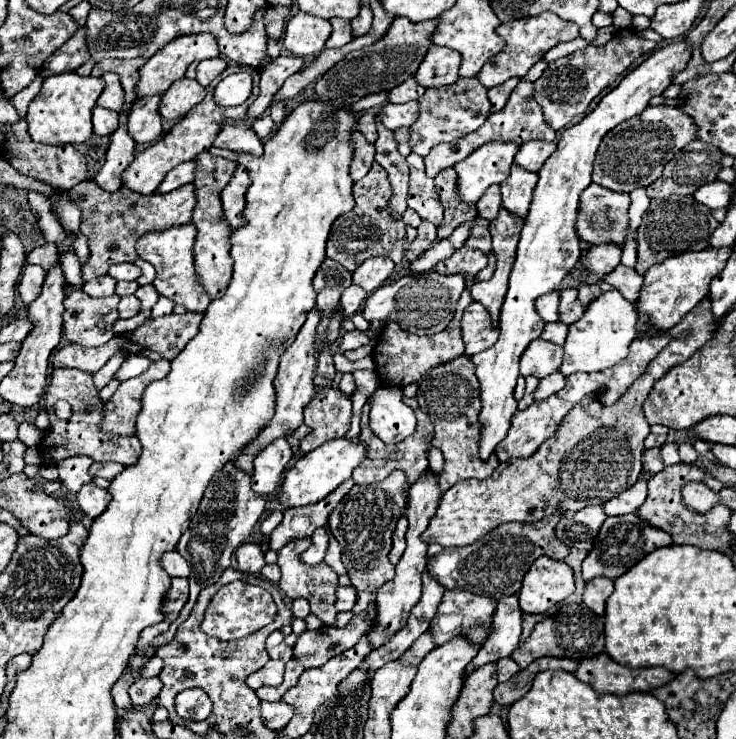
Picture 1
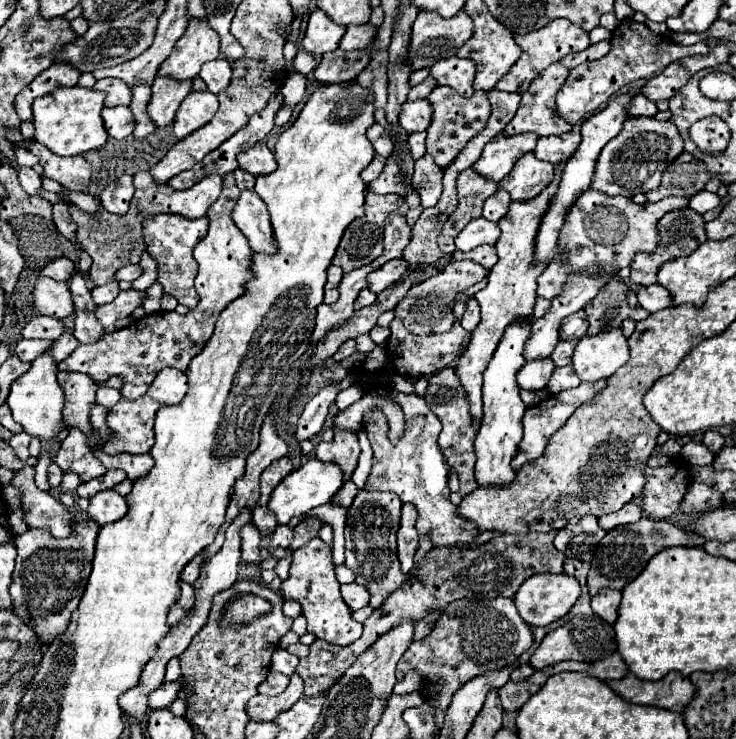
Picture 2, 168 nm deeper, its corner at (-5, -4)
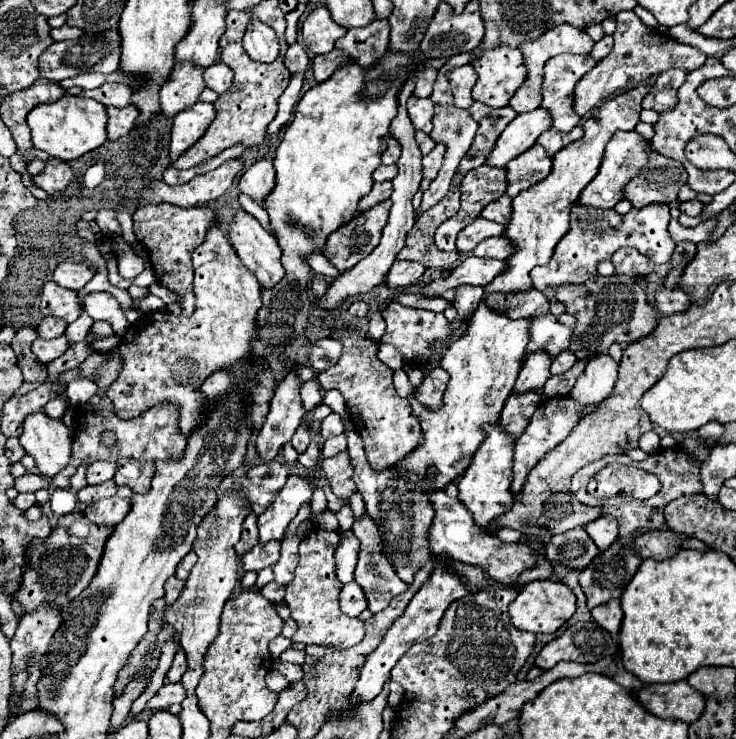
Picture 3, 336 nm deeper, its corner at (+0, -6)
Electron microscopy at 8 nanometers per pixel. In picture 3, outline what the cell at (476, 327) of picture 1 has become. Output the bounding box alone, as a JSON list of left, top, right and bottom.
[453,287,483,323]

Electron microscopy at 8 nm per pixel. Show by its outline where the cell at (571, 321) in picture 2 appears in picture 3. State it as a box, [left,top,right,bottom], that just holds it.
[527,313,575,357]

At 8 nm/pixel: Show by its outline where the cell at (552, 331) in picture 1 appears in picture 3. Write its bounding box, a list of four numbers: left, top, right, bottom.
[551,349,577,375]

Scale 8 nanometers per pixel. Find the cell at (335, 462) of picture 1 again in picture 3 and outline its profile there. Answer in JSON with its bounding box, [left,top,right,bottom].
[257,475,319,541]

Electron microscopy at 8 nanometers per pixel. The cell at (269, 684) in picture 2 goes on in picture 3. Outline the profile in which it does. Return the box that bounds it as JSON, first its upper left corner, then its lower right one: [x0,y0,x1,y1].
[267,671,289,693]

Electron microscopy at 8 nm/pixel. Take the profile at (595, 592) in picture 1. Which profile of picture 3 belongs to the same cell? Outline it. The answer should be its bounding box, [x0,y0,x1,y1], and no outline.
[591,599,623,633]

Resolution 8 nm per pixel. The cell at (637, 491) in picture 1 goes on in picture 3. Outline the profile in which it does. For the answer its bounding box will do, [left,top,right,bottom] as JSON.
[585,515,619,551]

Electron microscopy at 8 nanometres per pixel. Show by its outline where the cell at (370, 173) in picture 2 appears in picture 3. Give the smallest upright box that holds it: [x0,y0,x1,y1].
[373,165,397,181]

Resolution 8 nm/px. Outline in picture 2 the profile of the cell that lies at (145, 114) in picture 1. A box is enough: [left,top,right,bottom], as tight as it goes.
[148,75,192,127]

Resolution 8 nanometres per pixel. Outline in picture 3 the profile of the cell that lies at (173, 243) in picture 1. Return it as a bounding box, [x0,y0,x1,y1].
[133,205,215,315]

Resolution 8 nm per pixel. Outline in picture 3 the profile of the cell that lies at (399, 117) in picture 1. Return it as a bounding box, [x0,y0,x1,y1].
[407,97,433,133]

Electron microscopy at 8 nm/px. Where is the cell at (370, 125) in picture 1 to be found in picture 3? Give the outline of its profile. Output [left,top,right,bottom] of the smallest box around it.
[381,137,401,165]

